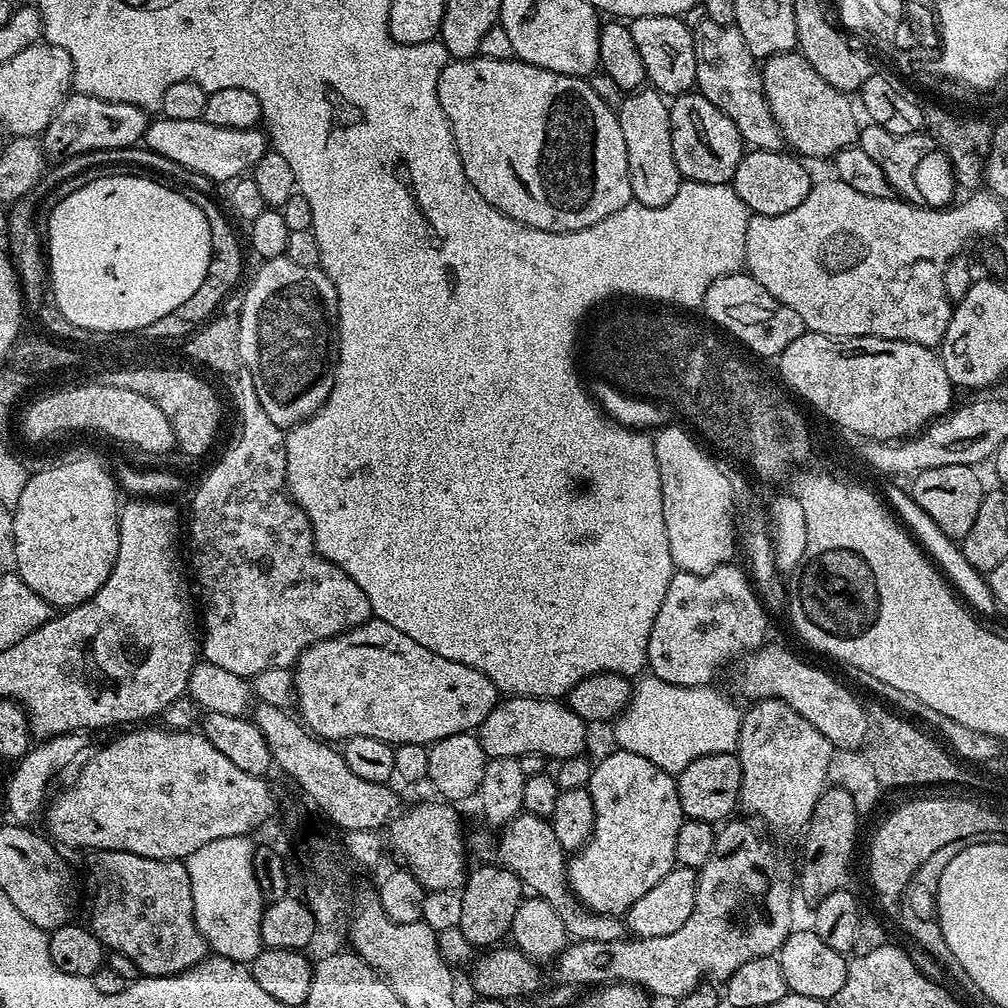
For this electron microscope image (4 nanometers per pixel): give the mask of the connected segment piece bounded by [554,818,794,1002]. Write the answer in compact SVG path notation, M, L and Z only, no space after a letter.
M729 819L717 831L714 850L706 866L698 869L694 910L674 934L645 940L569 943L555 957L555 979L573 986L635 984L653 997L679 1002L707 980L727 981L738 966L746 966L754 958L776 956L794 928L794 884L784 877L775 846L754 825L736 819Z

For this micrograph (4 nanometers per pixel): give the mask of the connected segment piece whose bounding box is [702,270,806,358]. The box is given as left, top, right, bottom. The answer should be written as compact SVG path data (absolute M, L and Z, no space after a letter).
M744 270L732 272L729 276L710 282L710 290L706 290L704 295L702 312L717 324L712 323L717 329L723 330L733 341L741 340L750 351L757 352L760 356L779 357L780 353L786 350L786 346L794 342L794 338L798 338L806 331L802 318L798 318L798 314L790 310L790 306L778 302L778 298L774 298L774 294L770 294L770 290L762 286L762 282L758 282Z

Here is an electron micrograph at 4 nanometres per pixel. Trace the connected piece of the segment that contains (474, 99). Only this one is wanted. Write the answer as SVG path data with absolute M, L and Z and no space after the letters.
M477 55L471 60L452 60L444 67L438 78L438 102L442 102L442 110L450 122L450 130L460 155L462 170L466 170L466 178L470 178L474 190L478 190L478 194L482 194L482 198L486 198L486 202L490 202L490 206L494 206L503 216L538 230L573 232L582 230L586 226L594 226L602 222L602 218L614 214L614 210L622 210L622 206L633 203L630 170L626 162L626 142L622 138L620 121L617 113L608 108L606 102L598 98L598 94L594 94L587 79L551 72L545 68L527 64L525 60L515 58L491 60Z

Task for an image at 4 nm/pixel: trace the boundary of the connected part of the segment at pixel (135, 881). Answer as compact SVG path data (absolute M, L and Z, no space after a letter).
M93 851L88 860L88 876L92 879L92 921L90 927L92 933L104 943L105 949L117 952L120 956L125 956L130 963L136 964L137 973L145 976L173 976L179 972L190 970L196 964L201 964L209 955L210 949L202 938L198 926L194 922L194 898L192 897L192 887L190 886L190 874L188 873L187 863L178 860L155 860L146 858L138 854L129 852L98 852Z

